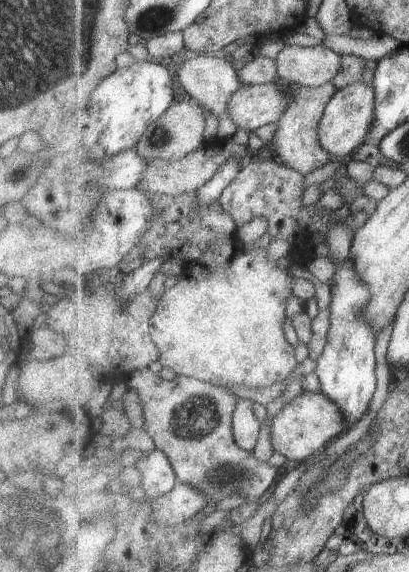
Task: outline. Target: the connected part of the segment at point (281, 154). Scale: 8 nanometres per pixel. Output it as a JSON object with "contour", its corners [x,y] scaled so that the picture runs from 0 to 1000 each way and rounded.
{"contour":[[[814,143],[795,145],[782,152],[704,149],[709,159],[719,159],[719,180],[709,180],[699,201],[677,215],[677,231],[660,247],[672,276],[689,281],[704,292],[748,306],[770,295],[797,288],[807,278],[807,266],[787,257],[778,219],[787,212],[795,191],[826,163],[826,152]]]}

